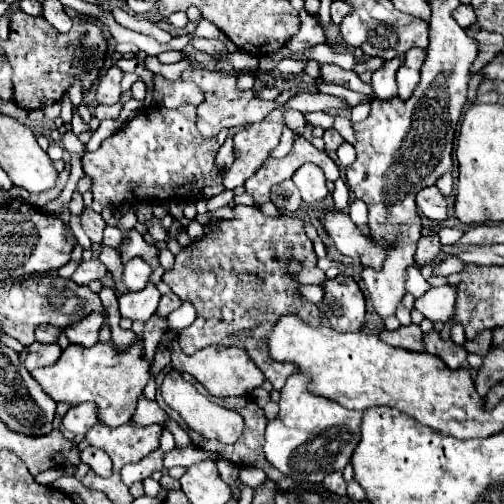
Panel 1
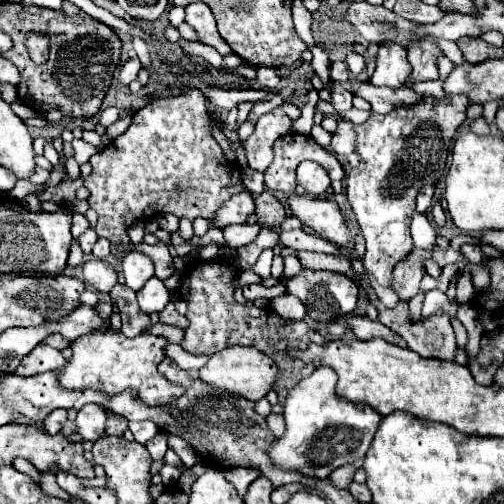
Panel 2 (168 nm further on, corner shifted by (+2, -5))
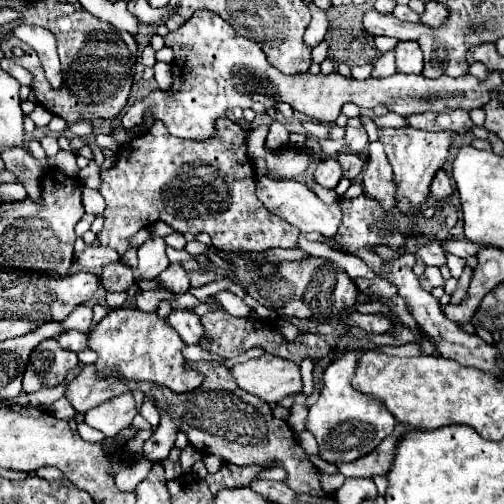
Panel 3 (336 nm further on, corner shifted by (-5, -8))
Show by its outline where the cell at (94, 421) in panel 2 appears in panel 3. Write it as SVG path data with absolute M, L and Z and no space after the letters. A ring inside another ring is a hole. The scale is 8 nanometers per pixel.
M125 392L91 408L91 412L85 412L85 424L101 430L105 436L115 436L115 432L131 426L137 412L133 394Z

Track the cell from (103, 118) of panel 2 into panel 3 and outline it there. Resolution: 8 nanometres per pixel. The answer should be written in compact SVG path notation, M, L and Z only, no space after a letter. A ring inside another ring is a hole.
M199 10L187 20L179 30L169 32L165 36L165 46L173 50L173 84L169 90L153 90L139 104L127 108L121 118L125 128L141 126L145 122L147 112L151 112L153 120L165 124L167 132L179 138L189 140L207 140L215 134L215 124L219 118L227 118L227 112L233 108L251 108L255 102L263 102L269 108L277 110L277 102L289 104L293 110L303 116L333 124L341 114L343 104L353 102L361 108L385 106L389 112L395 112L403 118L419 112L443 112L445 108L461 108L473 110L487 104L489 92L501 86L499 72L489 72L485 82L473 78L471 74L449 78L439 76L435 80L425 78L423 74L393 74L385 78L367 78L355 80L345 78L337 72L331 74L283 74L275 66L271 66L259 50L259 46L243 36L239 36L227 22L223 22L215 12Z

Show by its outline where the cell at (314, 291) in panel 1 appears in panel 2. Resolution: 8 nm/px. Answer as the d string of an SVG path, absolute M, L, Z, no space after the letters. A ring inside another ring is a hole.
M282 295L272 299L272 309L286 319L304 319L306 315L304 303L294 295Z

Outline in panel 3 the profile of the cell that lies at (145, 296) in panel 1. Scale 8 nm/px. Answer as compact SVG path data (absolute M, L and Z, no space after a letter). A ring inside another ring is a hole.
M171 264L159 278L173 294L185 294L189 290L189 276L181 264Z

